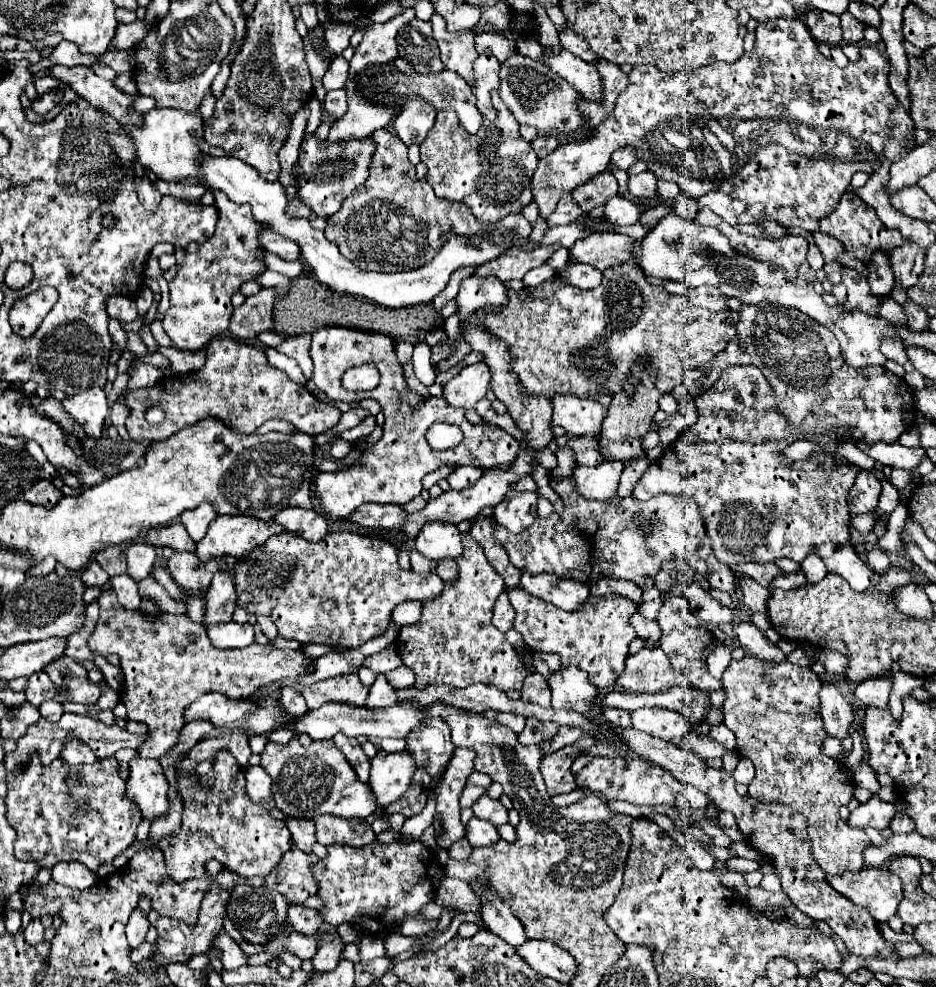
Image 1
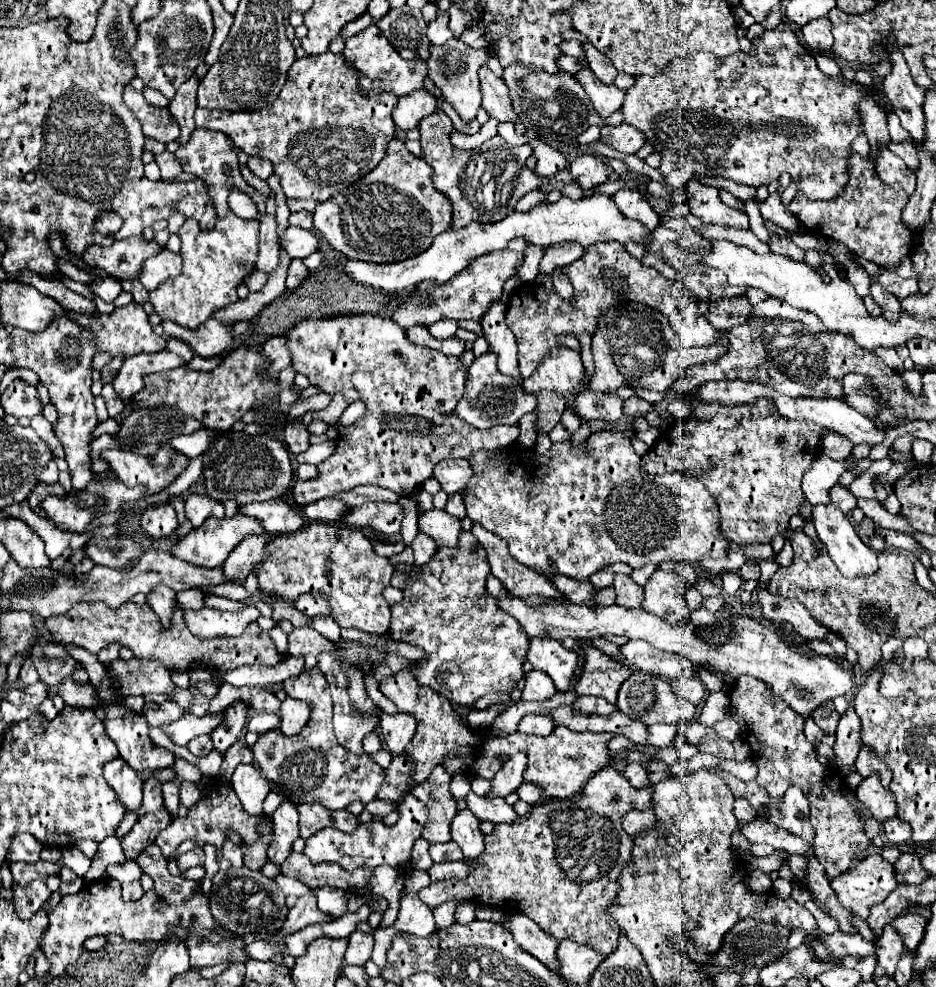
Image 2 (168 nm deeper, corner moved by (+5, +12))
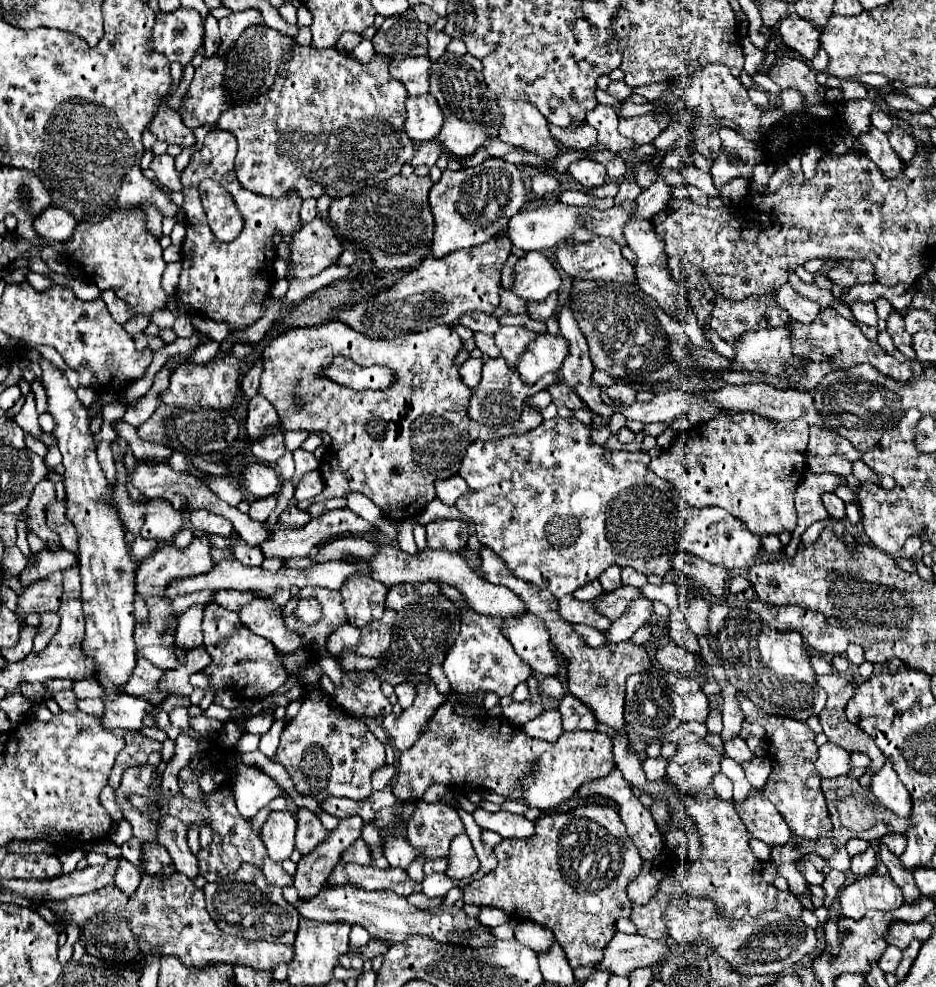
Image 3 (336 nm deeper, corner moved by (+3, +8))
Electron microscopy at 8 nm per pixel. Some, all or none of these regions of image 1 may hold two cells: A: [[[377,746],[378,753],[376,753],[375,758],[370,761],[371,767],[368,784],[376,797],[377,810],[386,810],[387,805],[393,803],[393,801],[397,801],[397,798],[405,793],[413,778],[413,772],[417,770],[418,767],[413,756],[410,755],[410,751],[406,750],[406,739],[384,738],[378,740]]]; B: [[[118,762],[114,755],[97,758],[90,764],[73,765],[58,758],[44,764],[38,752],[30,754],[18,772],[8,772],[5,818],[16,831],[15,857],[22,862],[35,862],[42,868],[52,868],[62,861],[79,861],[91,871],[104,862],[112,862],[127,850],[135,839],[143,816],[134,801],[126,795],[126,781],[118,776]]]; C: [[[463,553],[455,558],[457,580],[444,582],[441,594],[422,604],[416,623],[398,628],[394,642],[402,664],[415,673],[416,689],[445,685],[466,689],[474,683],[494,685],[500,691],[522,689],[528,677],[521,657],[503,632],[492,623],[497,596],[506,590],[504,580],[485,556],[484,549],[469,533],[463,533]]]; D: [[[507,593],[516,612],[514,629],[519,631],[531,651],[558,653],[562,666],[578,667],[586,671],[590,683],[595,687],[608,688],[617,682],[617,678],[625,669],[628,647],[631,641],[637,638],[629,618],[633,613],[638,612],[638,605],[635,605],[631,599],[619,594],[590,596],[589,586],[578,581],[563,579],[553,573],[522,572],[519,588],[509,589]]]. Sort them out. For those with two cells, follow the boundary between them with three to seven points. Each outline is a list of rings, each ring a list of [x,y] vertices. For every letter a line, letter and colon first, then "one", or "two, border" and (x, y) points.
A: two, border (378, 747), (388, 751), (405, 750)
B: one
C: one
D: two, border (519, 588), (565, 610), (575, 610), (589, 595)

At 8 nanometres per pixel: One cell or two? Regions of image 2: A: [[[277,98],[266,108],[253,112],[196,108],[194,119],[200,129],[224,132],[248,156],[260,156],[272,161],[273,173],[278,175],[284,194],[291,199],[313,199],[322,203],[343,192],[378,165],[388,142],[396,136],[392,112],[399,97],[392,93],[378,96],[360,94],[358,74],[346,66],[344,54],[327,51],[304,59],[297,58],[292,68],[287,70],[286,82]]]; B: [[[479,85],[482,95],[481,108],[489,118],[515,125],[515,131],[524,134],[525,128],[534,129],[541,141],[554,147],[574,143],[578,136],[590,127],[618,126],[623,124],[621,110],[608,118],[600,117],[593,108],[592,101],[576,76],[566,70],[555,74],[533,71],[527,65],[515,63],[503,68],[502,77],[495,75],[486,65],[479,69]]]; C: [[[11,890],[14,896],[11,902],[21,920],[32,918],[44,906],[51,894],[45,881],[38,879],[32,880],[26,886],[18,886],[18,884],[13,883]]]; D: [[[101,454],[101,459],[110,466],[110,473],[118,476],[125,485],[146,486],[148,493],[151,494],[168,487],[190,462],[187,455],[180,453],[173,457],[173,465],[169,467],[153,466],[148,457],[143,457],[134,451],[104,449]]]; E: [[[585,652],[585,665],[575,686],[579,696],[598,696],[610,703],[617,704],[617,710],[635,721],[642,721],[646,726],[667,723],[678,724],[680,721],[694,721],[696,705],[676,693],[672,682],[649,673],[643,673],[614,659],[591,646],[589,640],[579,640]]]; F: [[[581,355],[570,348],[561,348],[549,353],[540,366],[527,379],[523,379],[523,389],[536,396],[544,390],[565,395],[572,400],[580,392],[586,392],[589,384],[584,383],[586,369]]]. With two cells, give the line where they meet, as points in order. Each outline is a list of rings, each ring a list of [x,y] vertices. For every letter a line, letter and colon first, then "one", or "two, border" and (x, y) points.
A: one
B: two, border (502, 77), (507, 87), (512, 109), (518, 120), (525, 127)
C: one
D: one
E: two, border (633, 670), (620, 685), (616, 698), (617, 703)
F: one

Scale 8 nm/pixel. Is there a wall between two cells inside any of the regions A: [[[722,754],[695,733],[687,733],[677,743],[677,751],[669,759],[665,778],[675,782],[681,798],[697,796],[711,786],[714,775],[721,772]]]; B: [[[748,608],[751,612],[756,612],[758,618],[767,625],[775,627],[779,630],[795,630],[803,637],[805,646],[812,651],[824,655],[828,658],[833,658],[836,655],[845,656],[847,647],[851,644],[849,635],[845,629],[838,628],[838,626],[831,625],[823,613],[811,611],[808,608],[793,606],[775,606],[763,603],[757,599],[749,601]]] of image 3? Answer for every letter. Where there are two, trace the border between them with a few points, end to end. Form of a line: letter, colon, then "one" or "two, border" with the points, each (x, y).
A: one
B: one

